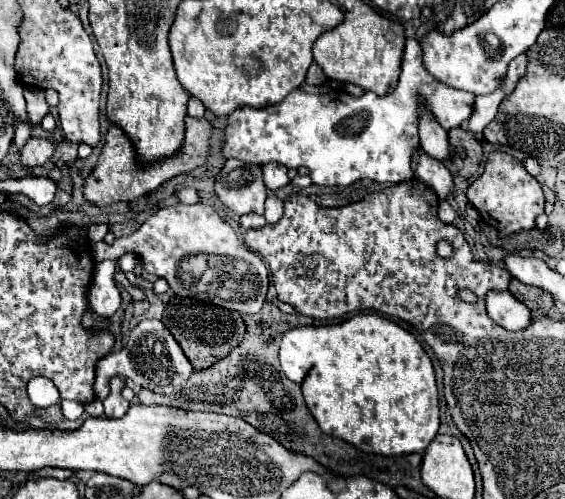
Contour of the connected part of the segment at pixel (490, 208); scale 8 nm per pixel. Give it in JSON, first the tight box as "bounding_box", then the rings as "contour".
{"bounding_box":[466,151,544,235],"contour":[[[504,151],[490,153],[484,173],[468,187],[466,197],[478,209],[482,221],[496,227],[500,235],[534,229],[534,219],[544,213],[544,193],[540,183],[524,169],[522,161]]]}

